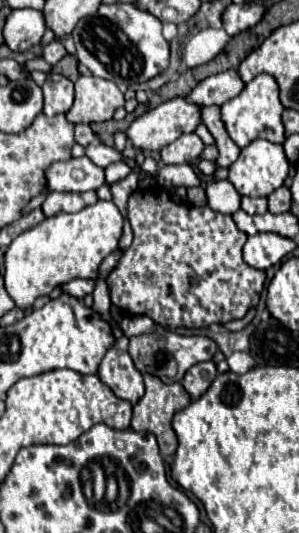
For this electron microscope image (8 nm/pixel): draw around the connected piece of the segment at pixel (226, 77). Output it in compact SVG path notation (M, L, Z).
M226 70L198 82L198 86L186 96L186 100L196 106L212 106L212 104L222 106L224 102L238 96L242 88L244 82L236 74L236 70Z

